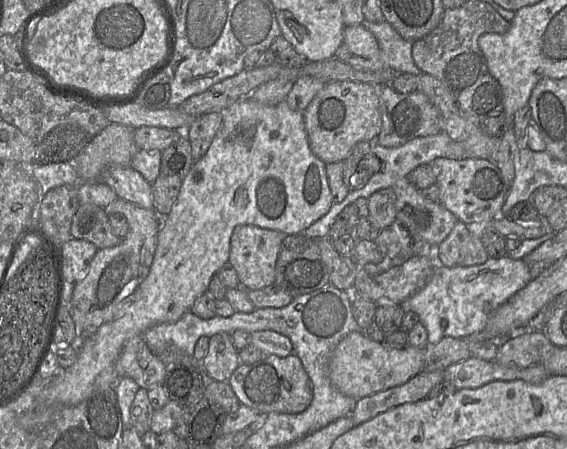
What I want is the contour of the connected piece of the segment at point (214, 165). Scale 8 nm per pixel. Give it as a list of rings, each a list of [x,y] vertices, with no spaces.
[[[244,97],[244,98],[238,99],[237,101],[230,104],[227,108],[222,110],[221,113],[222,113],[222,124],[221,124],[219,130],[217,131],[216,135],[214,136],[214,138],[211,142],[211,145],[209,146],[206,153],[198,161],[193,163],[191,169],[186,174],[186,176],[183,178],[181,189],[179,191],[179,195],[177,197],[176,202],[172,206],[171,211],[169,212],[169,214],[167,216],[162,217],[161,227],[160,227],[158,237],[157,237],[157,246],[156,246],[153,262],[152,262],[152,265],[150,267],[150,271],[149,271],[148,276],[146,277],[145,280],[143,280],[141,282],[138,289],[134,292],[134,302],[126,309],[125,313],[121,317],[119,317],[118,319],[111,321],[111,322],[108,322],[108,323],[105,323],[105,324],[102,324],[100,327],[98,327],[96,329],[96,331],[94,331],[91,334],[88,334],[88,335],[80,335],[79,334],[79,341],[76,343],[77,348],[78,348],[78,356],[77,356],[76,361],[70,367],[65,368],[65,369],[60,369],[59,373],[56,376],[42,377],[42,378],[52,378],[52,380],[42,390],[42,392],[36,397],[36,399],[34,400],[32,405],[26,411],[23,411],[23,413],[19,414],[19,424],[23,428],[38,428],[39,426],[44,425],[47,422],[50,422],[51,420],[53,420],[55,418],[55,415],[57,415],[62,409],[65,409],[67,407],[76,406],[76,405],[80,404],[81,402],[89,399],[94,394],[105,391],[106,389],[115,389],[115,387],[116,387],[116,385],[117,385],[117,383],[120,379],[120,377],[119,377],[119,375],[118,375],[118,373],[115,369],[115,362],[116,362],[119,354],[121,353],[122,348],[123,348],[124,344],[126,343],[126,341],[129,340],[130,338],[134,337],[134,336],[143,335],[143,333],[146,330],[148,330],[149,328],[151,328],[155,325],[162,324],[162,323],[174,323],[174,322],[178,321],[187,311],[189,311],[191,309],[191,307],[194,304],[194,302],[196,301],[196,299],[208,290],[209,283],[210,283],[213,275],[215,275],[217,272],[219,272],[221,267],[225,263],[227,263],[227,261],[229,261],[230,240],[231,240],[232,232],[233,232],[233,230],[236,226],[249,224],[249,225],[254,225],[254,226],[264,228],[264,229],[276,230],[276,231],[283,233],[284,235],[297,235],[297,234],[304,233],[305,229],[307,229],[310,225],[312,225],[315,221],[320,219],[322,216],[326,215],[327,212],[329,211],[329,209],[331,208],[333,201],[332,201],[332,194],[331,194],[331,191],[330,191],[330,188],[329,188],[329,185],[328,185],[328,179],[327,179],[327,175],[326,175],[326,164],[323,161],[321,161],[318,157],[316,157],[309,147],[309,143],[308,143],[308,139],[307,139],[307,132],[306,132],[306,129],[305,129],[305,123],[304,123],[302,111],[296,111],[296,110],[291,109],[288,106],[286,100],[283,100],[283,101],[281,101],[281,102],[275,104],[275,105],[264,105],[264,104],[260,104],[260,103],[256,102],[255,100],[251,99],[250,97]]]

